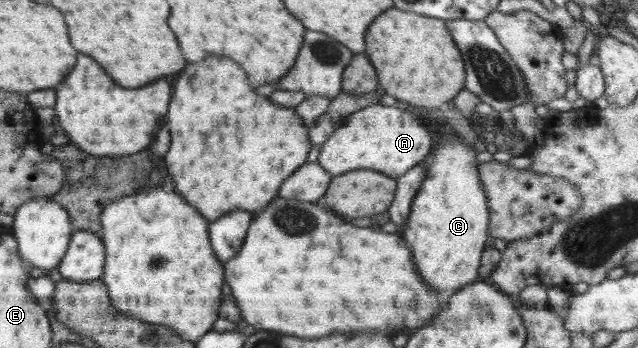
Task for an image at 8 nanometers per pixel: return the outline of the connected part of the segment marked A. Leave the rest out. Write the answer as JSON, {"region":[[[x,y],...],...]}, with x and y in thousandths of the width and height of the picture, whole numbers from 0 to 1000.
{"region":[[[600,299],[582,302],[538,345],[503,417],[497,466],[522,506],[563,483],[629,506],[674,440],[676,385],[650,325]]]}

